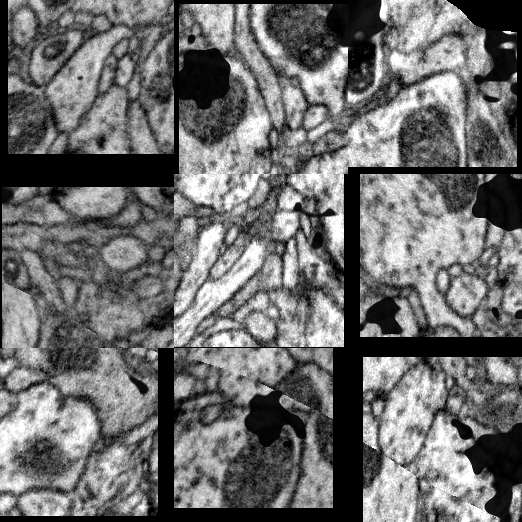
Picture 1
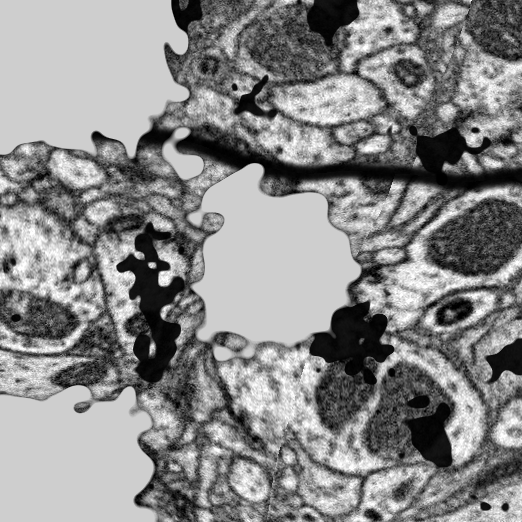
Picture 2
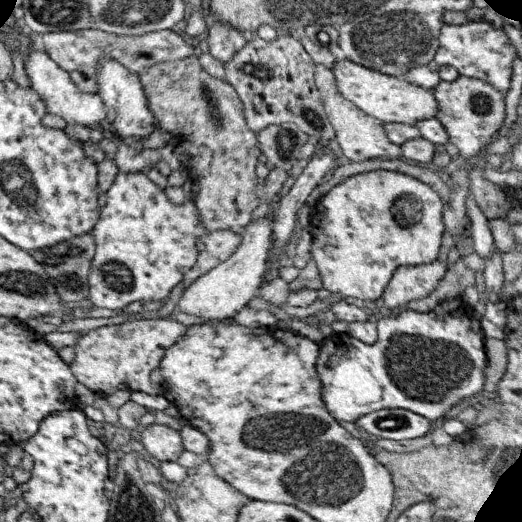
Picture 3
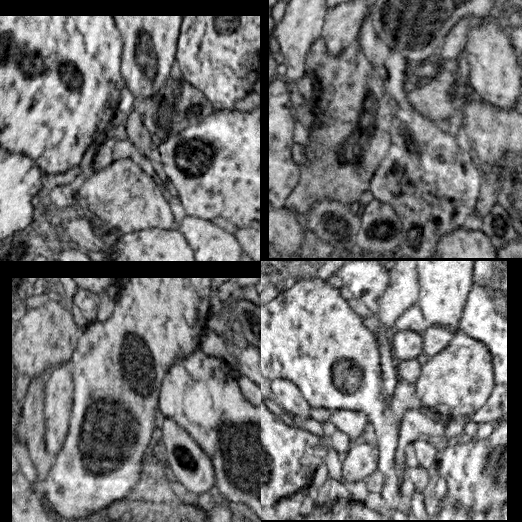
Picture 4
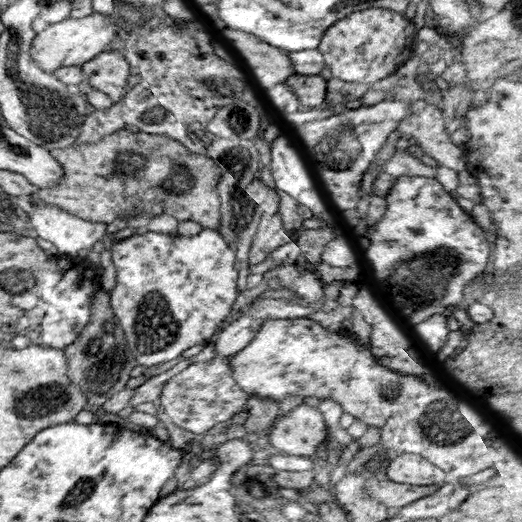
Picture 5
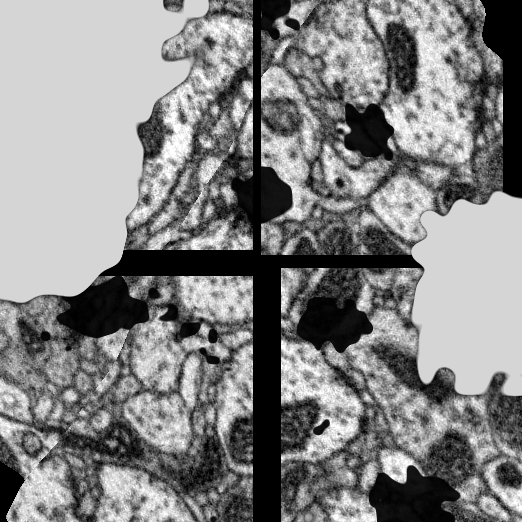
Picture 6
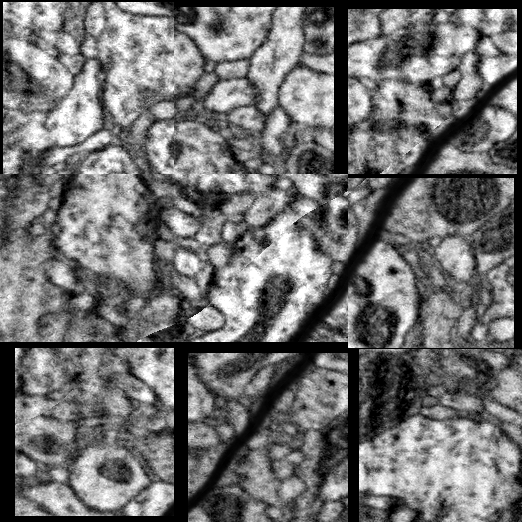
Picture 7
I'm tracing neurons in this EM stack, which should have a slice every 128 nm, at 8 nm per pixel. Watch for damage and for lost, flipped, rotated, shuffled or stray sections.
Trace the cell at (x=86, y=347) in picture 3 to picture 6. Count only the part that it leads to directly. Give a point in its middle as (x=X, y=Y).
(x=165, y=422)

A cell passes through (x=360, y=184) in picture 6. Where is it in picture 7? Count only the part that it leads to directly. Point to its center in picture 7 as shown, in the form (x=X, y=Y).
(x=283, y=49)

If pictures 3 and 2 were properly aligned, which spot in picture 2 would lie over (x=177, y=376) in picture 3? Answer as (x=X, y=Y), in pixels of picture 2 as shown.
(x=227, y=380)

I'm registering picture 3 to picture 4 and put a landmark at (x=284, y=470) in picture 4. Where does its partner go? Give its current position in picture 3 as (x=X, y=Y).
(x=457, y=334)

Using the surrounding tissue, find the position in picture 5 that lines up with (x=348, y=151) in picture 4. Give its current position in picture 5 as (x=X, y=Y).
(x=188, y=173)

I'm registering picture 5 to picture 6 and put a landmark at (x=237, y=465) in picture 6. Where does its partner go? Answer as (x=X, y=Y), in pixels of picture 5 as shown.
(x=129, y=356)

